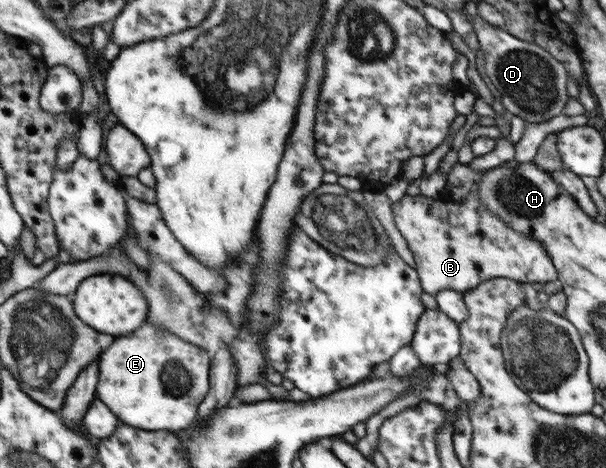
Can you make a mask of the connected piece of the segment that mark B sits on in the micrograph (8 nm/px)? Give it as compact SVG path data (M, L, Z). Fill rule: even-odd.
M477 183L471 188L467 200L461 205L442 198L435 199L423 195L411 197L406 194L400 201L391 205L391 211L395 217L395 227L405 238L407 247L413 253L415 269L425 293L435 296L443 289L451 289L463 294L491 278L541 284L558 279L557 270L543 244L515 232L503 220L487 210L485 205L480 203Z

